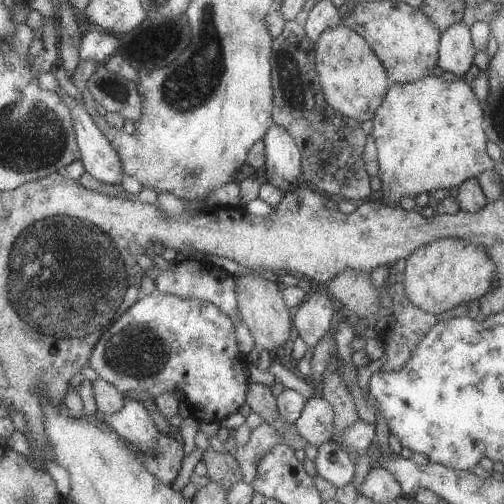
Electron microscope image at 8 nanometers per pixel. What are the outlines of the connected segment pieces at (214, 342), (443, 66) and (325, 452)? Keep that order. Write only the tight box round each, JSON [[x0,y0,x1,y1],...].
[[88,289,249,424],[438,20,475,77],[313,441,353,487]]

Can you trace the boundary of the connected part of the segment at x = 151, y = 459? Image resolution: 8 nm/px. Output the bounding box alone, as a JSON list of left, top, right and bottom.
[126,433,184,486]

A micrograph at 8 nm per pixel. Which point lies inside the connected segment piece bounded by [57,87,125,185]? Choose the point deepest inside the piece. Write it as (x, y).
(99, 160)

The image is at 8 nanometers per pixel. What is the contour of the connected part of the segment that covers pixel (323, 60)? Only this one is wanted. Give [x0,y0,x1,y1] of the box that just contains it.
[314,24,392,123]

